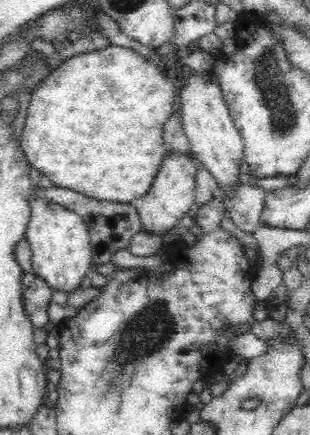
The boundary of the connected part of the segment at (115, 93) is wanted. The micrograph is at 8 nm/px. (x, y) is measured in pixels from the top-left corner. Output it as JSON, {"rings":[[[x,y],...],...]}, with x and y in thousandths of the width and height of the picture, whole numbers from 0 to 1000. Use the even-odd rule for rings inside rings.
{"rings":[[[352,101],[332,113],[281,117],[210,136],[190,152],[165,161],[158,172],[126,191],[103,209],[100,241],[87,251],[87,278],[68,315],[68,343],[100,377],[100,386],[145,400],[177,428],[210,430],[252,439],[281,453],[326,462],[387,462],[390,467],[429,464],[448,451],[468,448],[500,414],[539,345],[529,340],[529,285],[552,269],[568,251],[574,209],[558,191],[552,163],[539,163],[506,140],[461,131],[445,117],[390,108],[387,103]]]}

